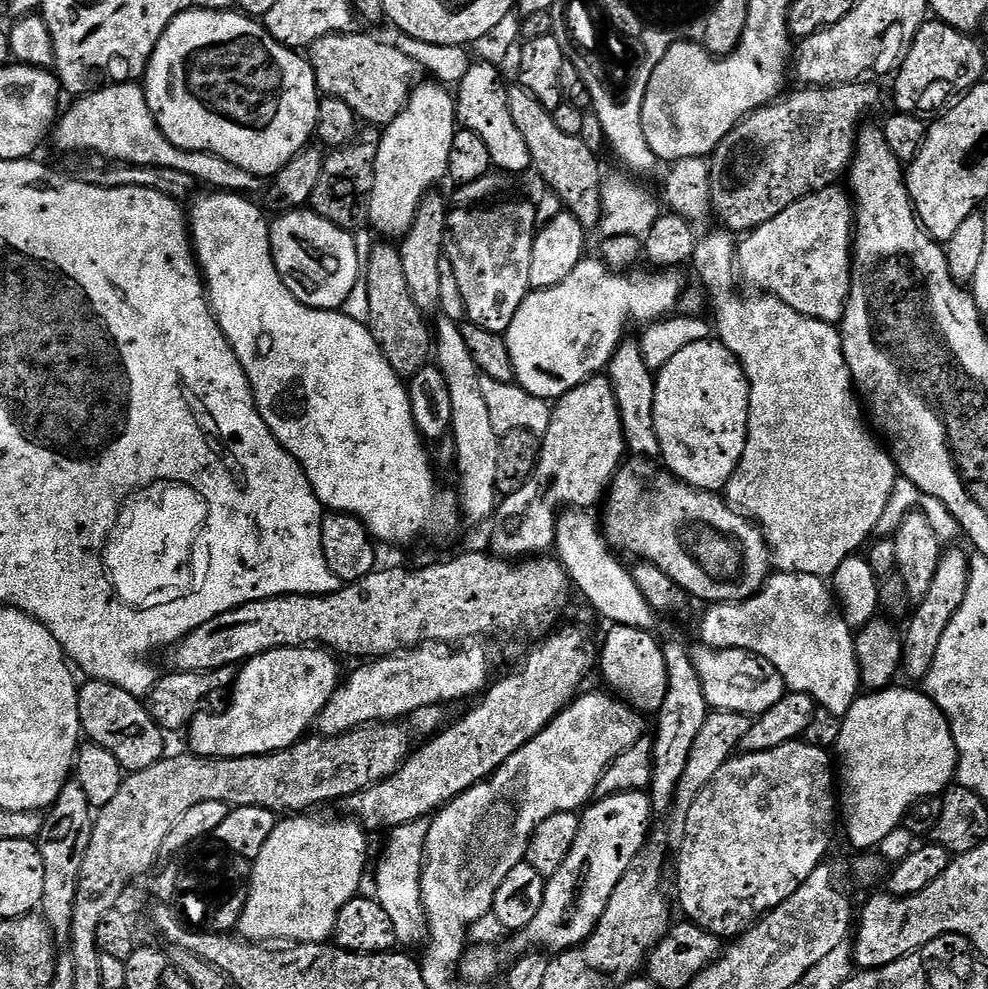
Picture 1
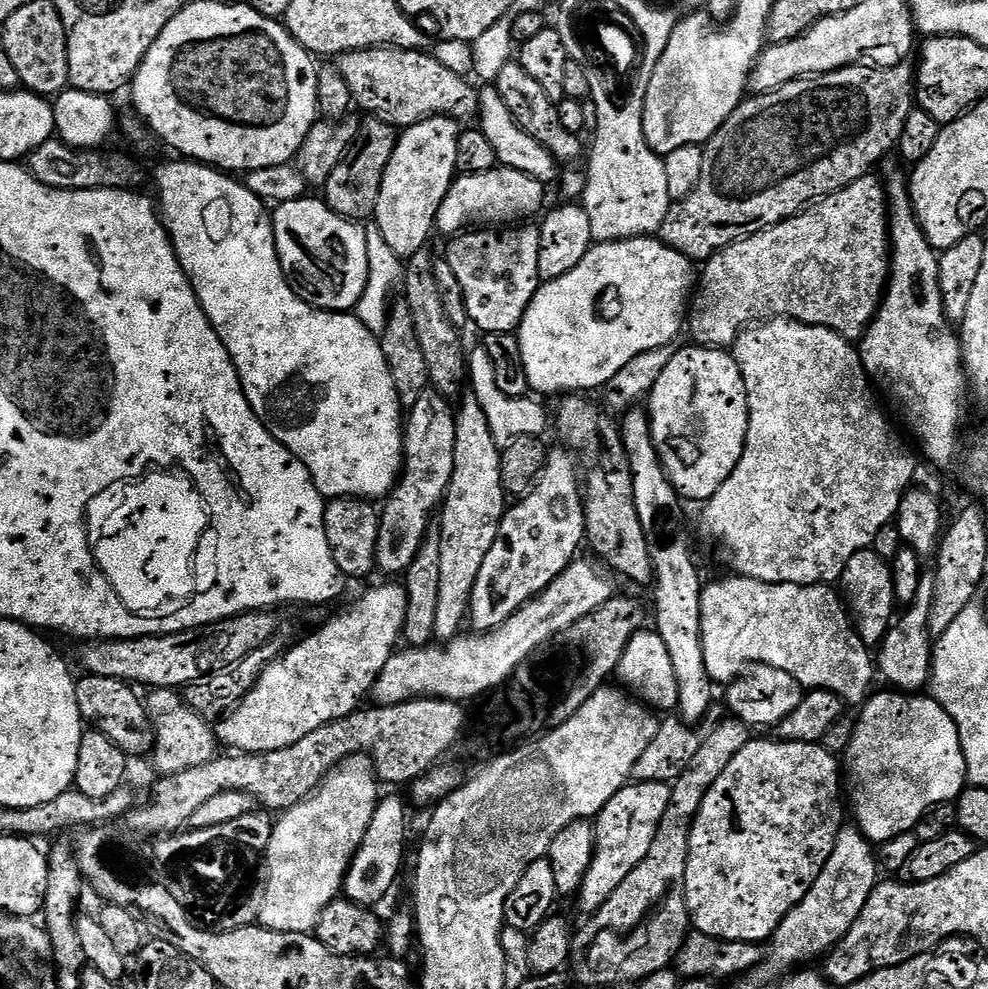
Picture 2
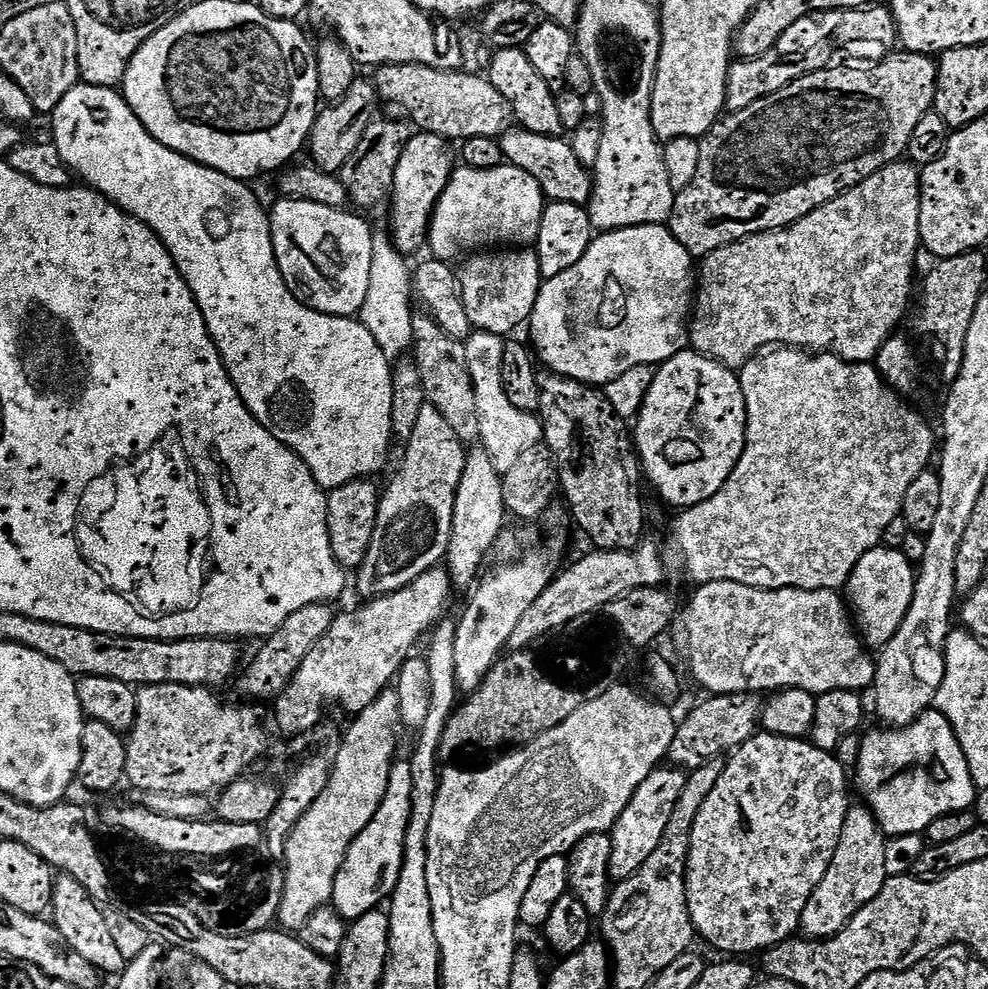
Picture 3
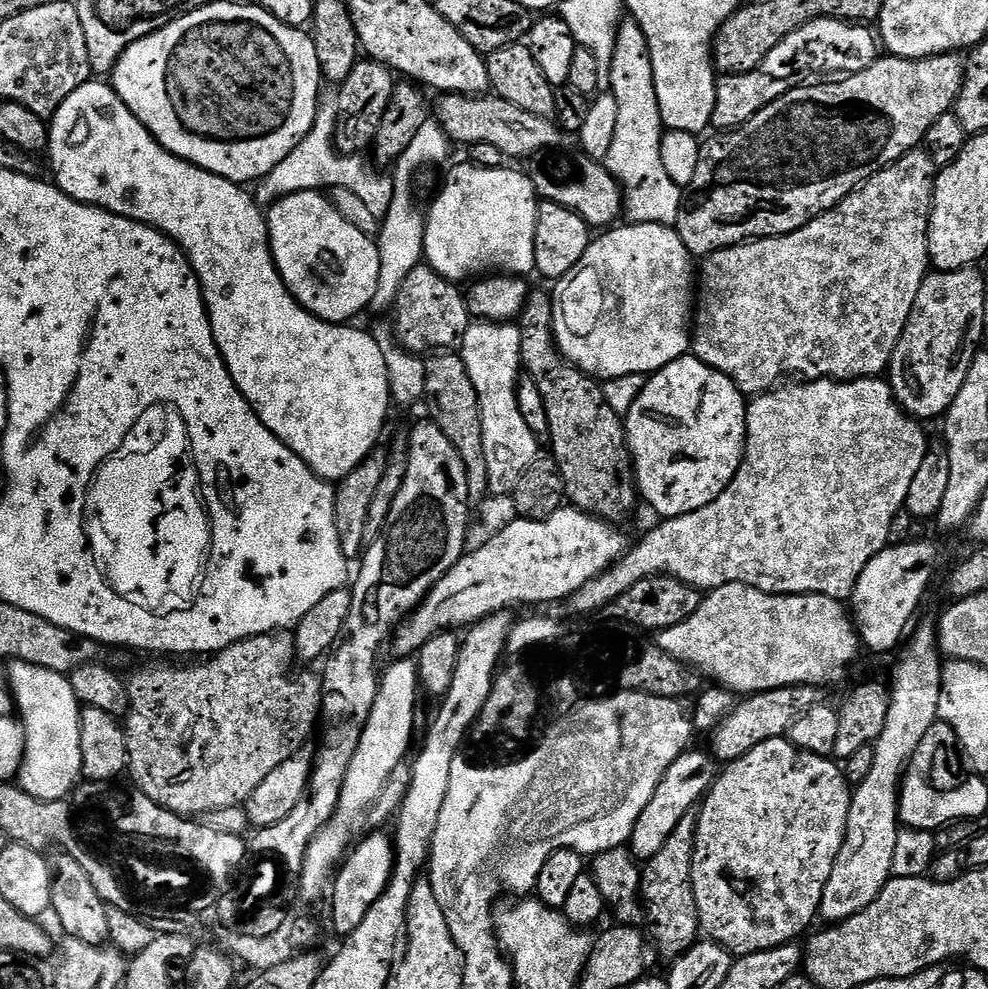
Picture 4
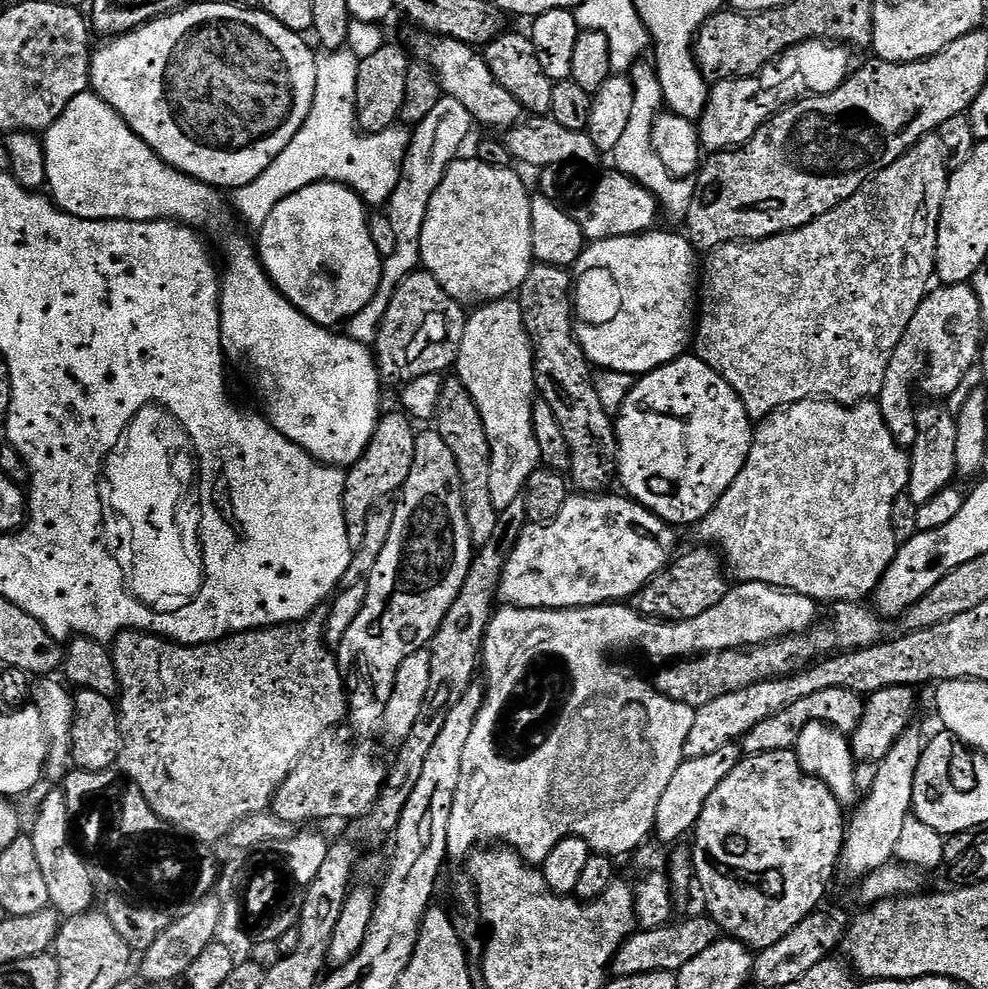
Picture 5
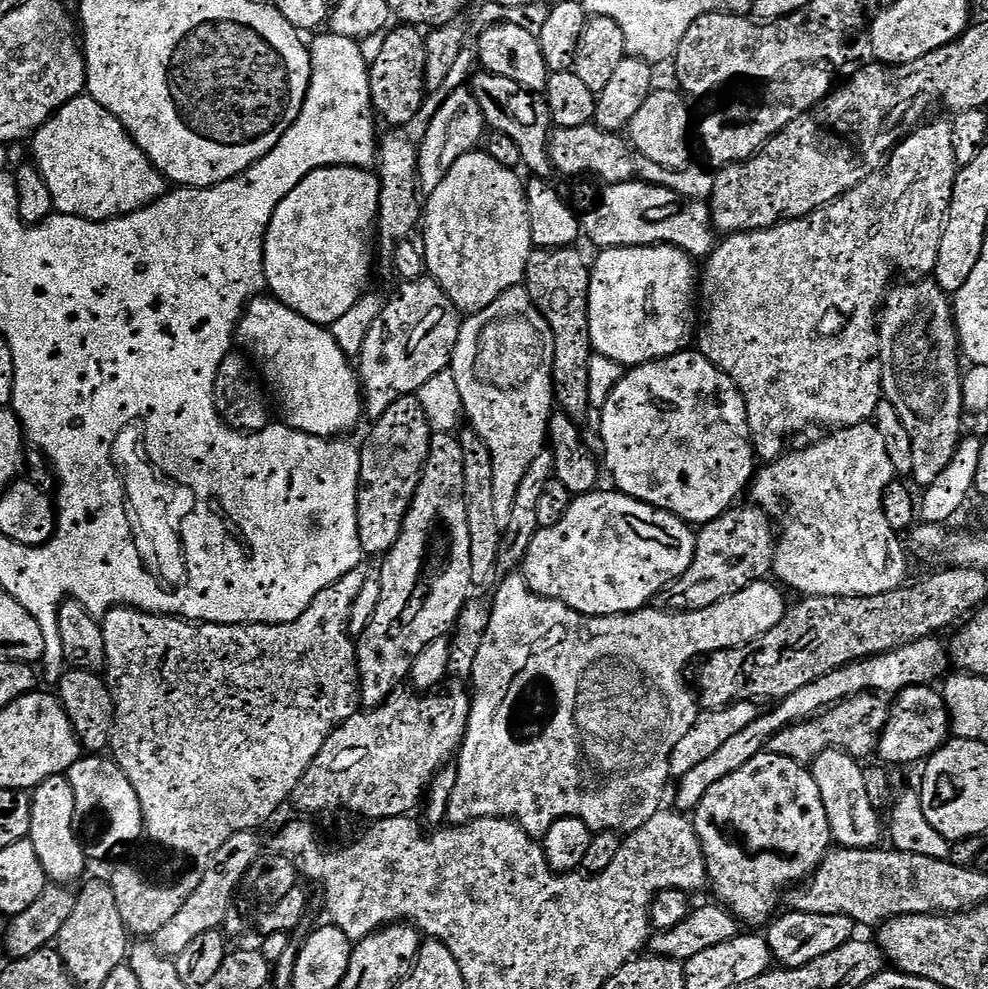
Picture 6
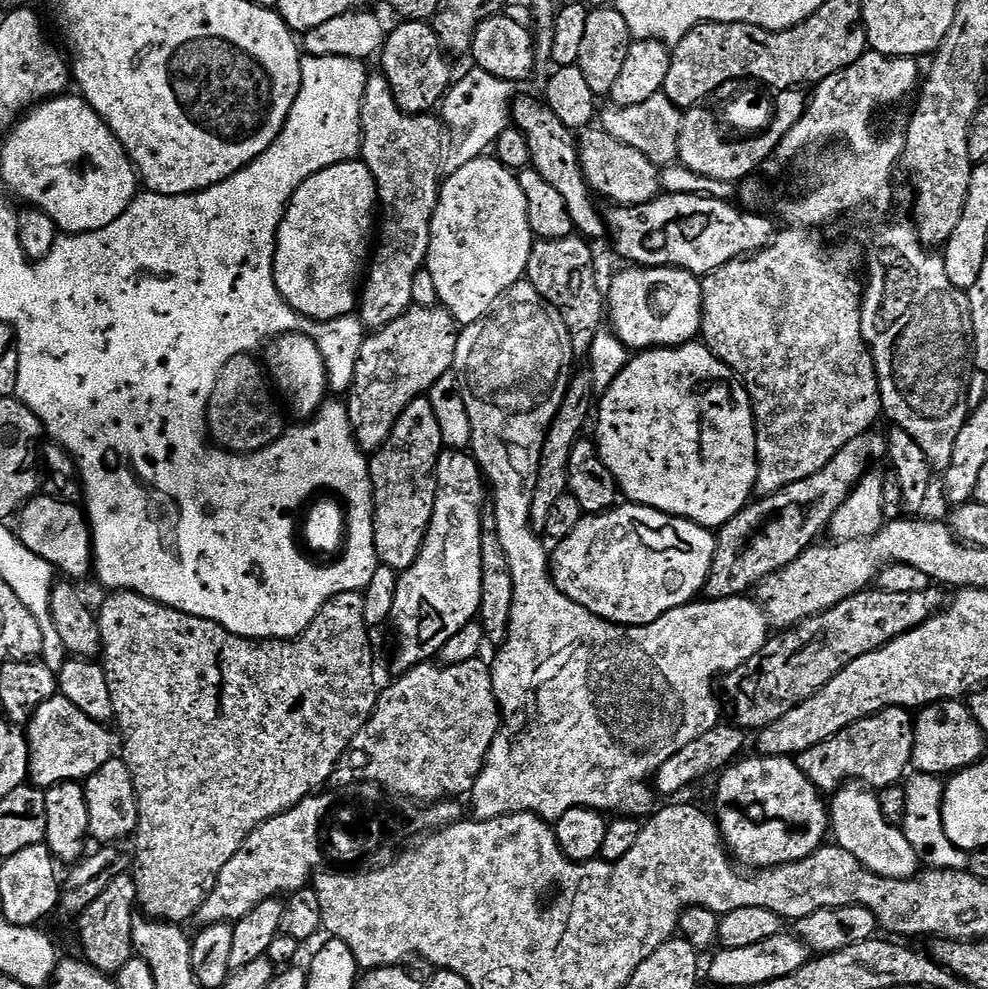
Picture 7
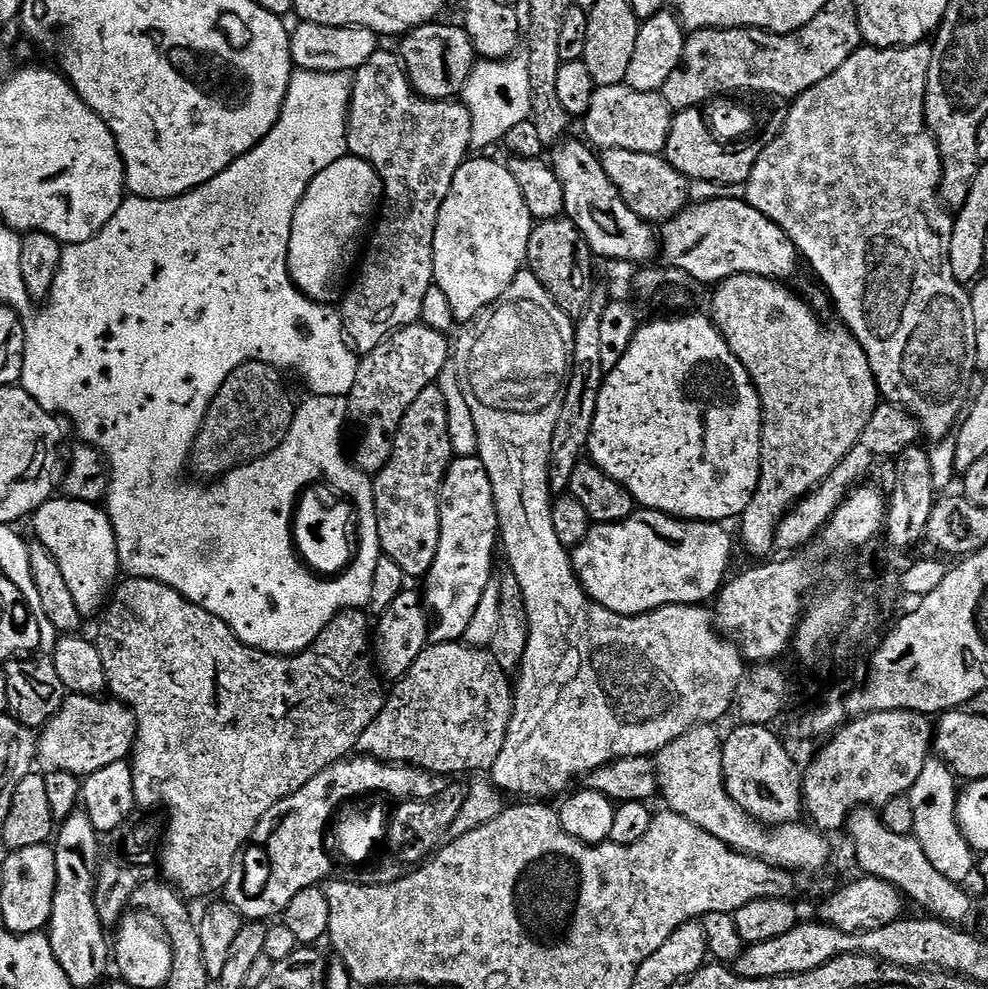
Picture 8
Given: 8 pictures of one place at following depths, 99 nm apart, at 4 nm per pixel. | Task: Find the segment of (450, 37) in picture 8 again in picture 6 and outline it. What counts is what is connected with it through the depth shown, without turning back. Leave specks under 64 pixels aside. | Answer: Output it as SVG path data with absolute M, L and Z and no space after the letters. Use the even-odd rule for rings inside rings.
M416 26L396 27L400 28L394 29L395 27L393 27L379 41L379 43L381 42L380 49L377 50L376 57L371 57L368 77L370 78L370 94L372 95L371 105L375 115L380 120L384 119L388 124L404 126L421 109L426 95L424 83L424 71L426 70L424 42L426 36Z

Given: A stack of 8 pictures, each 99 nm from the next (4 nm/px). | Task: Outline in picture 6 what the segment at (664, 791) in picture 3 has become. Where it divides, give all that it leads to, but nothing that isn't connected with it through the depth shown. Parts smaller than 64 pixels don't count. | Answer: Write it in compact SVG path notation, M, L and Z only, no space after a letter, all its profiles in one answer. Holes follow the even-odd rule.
M936 638L915 640L904 648L896 648L892 652L883 652L880 656L870 656L867 660L858 660L854 664L848 664L846 667L834 670L810 682L810 686L802 686L802 690L794 690L794 694L790 694L787 699L775 705L774 712L759 715L758 719L752 722L746 730L727 741L706 762L701 762L694 770L679 777L680 789L676 792L677 805L675 804L675 807L681 813L691 813L706 798L706 792L712 786L726 778L728 774L734 774L734 770L742 770L742 766L746 766L750 758L765 751L773 743L775 736L792 724L809 721L833 705L840 704L860 693L889 694L888 692L892 692L891 694L899 694L905 688L913 688L915 684L931 685L936 682L932 680L938 679L939 681L949 671L947 668L948 664L950 665L950 652L938 641L939 639Z

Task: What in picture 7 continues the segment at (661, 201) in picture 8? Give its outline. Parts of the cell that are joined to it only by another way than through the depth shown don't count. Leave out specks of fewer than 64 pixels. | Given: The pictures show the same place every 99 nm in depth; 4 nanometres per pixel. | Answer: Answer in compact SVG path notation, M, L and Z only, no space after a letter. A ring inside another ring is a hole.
M589 127L578 136L580 149L580 169L586 178L589 188L597 197L605 196L616 206L645 204L661 195L661 169L642 150L634 150L634 146L626 146L626 142L618 142L618 138L610 138L603 128Z

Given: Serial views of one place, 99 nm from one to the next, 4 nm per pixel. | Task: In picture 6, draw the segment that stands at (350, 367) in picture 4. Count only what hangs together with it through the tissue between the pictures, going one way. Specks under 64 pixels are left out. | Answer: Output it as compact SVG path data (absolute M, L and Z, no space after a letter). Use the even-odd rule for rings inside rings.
M87 94L74 98L71 102L58 109L41 128L37 129L35 135L31 137L30 144L32 144L33 154L36 155L36 160L34 159L35 167L39 168L40 176L48 187L48 193L52 195L53 209L61 216L77 216L83 220L114 220L118 216L129 216L137 208L165 195L166 181L164 177L148 161L146 154L140 147L134 143L130 133L122 126L122 122L118 122L118 118L114 118L114 114L107 112L100 103ZM275 298L260 299L253 299L240 317L236 340L258 365L259 375L270 389L275 407L277 404L284 415L283 423L311 436L336 438L348 434L344 432L350 431L360 416L362 420L362 385L357 369L348 365L351 364L349 357L344 355L327 327L310 322Z

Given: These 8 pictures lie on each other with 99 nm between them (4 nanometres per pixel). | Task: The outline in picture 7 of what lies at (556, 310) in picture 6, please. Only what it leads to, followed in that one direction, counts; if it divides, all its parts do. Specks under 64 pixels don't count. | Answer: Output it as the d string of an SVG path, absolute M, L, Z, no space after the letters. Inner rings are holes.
M573 234L553 240L537 239L530 250L527 283L538 290L547 304L562 314L562 322L570 334L573 353L587 354L594 336L606 320L606 300L602 286L596 281L596 264L592 261L593 245L585 237Z

